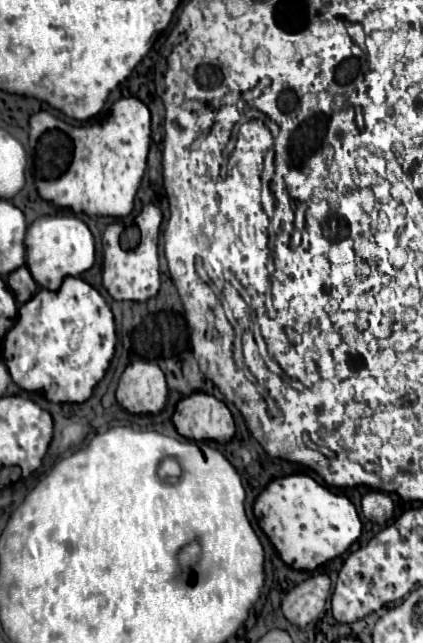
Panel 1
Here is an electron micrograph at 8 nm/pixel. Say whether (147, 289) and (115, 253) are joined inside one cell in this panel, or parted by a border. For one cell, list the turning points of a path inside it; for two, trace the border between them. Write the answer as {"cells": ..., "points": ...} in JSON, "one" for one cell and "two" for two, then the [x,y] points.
{"cells":"one","points":[[139,294],[138,275],[125,271]]}

